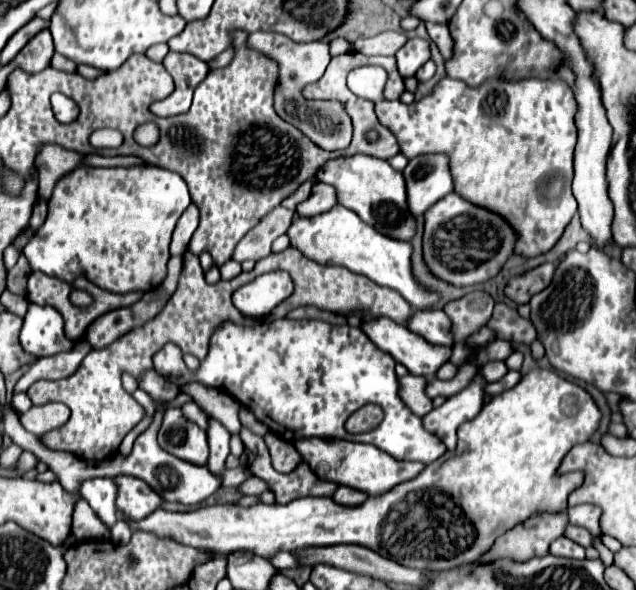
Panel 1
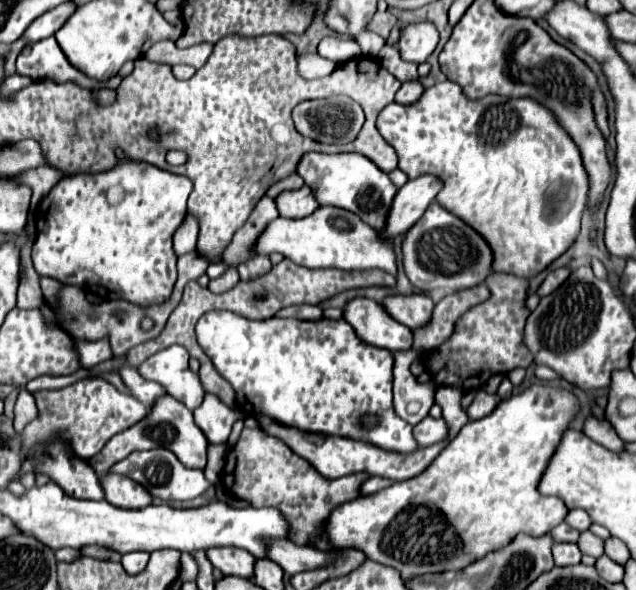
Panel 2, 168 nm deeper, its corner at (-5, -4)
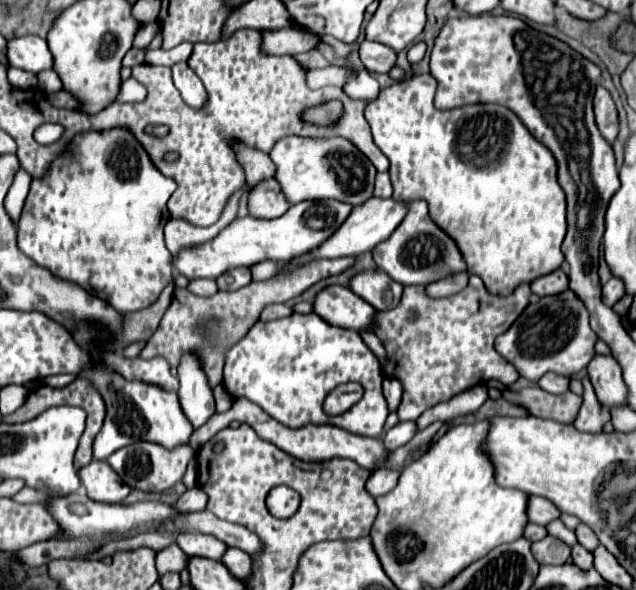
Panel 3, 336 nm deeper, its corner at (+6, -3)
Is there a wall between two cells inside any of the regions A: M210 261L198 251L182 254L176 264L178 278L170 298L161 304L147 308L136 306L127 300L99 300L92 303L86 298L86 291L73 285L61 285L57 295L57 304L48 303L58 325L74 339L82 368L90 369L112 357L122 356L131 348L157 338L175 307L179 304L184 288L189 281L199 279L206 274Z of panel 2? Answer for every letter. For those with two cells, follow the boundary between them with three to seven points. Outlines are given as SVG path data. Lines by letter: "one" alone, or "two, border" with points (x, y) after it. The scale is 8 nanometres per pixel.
A: two, border (74, 339), (91, 341), (105, 338), (109, 342), (109, 347), (114, 356)

